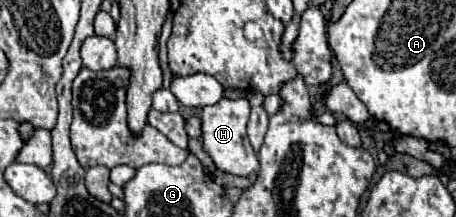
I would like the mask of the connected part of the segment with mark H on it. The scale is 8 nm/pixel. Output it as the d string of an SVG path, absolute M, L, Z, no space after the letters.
M222 98L214 106L204 106L200 120L202 120L202 150L214 160L216 168L228 174L236 176L250 176L258 172L260 164L256 158L256 152L252 150L248 136L246 136L246 124L250 118L250 102L246 98L228 100Z

